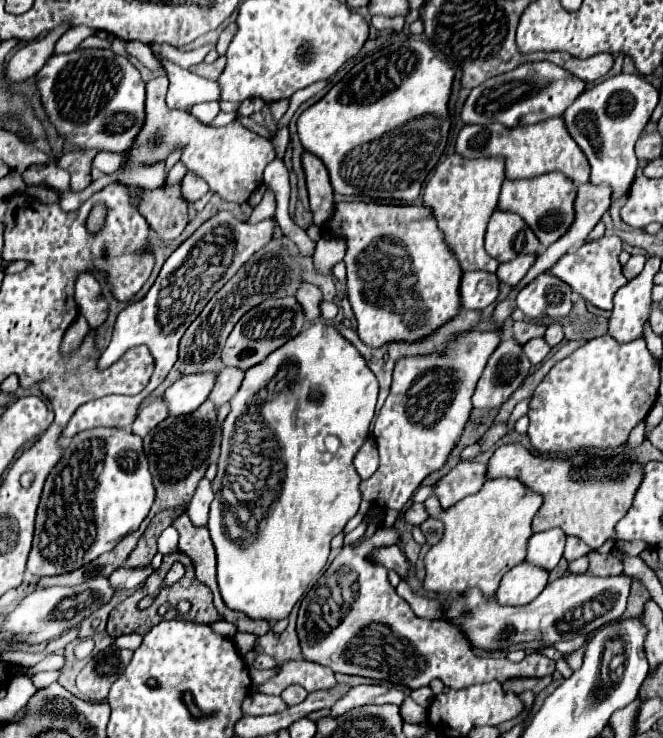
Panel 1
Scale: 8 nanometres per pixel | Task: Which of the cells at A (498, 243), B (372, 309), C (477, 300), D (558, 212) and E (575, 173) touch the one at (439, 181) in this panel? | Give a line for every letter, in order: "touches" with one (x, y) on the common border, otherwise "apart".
A: touches (484, 240)
B: touches (444, 237)
C: touches (479, 270)
D: touches (499, 193)
E: touches (485, 157)

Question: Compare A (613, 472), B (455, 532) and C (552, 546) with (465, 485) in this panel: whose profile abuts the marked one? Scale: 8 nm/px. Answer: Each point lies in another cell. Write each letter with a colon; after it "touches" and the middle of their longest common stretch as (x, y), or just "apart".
A: touches (485, 471)
B: touches (454, 503)
C: apart

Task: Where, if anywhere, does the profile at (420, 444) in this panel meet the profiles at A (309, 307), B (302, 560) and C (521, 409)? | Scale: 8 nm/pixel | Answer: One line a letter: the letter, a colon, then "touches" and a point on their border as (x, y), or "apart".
A: apart
B: touches (359, 490)
C: apart

